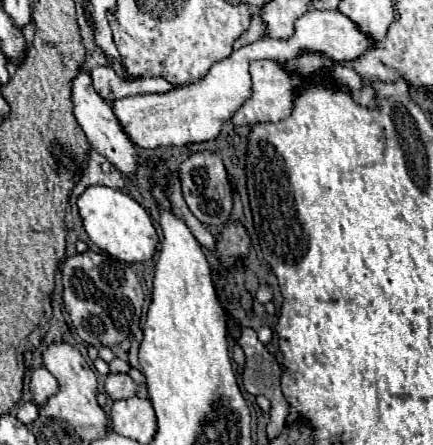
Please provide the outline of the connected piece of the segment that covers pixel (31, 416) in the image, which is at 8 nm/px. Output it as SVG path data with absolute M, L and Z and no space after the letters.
M27 401L27 403L21 403L17 407L17 419L25 425L31 425L35 419L37 419L37 405L33 401Z

